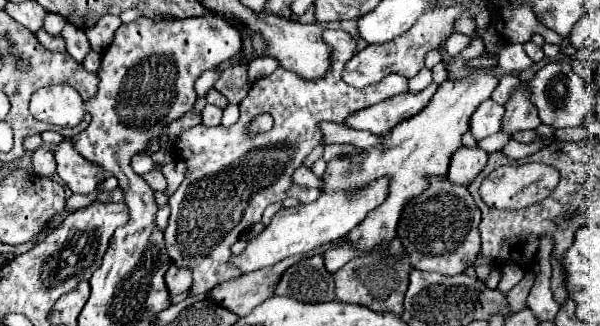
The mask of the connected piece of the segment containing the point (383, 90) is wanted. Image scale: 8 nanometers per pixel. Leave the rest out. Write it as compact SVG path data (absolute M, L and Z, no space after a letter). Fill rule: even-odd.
M326 29L324 31L324 39L326 43L330 43L332 47L332 65L330 65L330 73L324 79L318 81L304 81L300 79L296 73L292 71L284 71L282 67L278 67L272 75L252 83L246 99L240 103L240 119L238 123L230 125L230 127L204 127L204 125L196 125L188 131L182 133L182 137L176 143L176 153L180 151L182 159L188 163L190 171L188 177L182 181L182 185L178 187L178 191L174 191L170 195L170 207L172 207L172 215L168 221L168 227L164 231L164 239L166 239L166 249L168 255L172 259L172 263L180 265L180 267L192 267L192 295L200 295L204 291L210 291L212 287L216 287L218 283L230 281L240 277L242 271L236 271L230 265L232 259L232 251L230 247L240 239L240 235L254 223L260 223L260 217L264 213L264 209L270 203L278 203L284 201L288 197L296 197L300 203L310 203L316 201L320 197L318 189L308 189L302 187L298 183L292 181L294 171L304 163L304 159L310 155L310 151L318 145L326 145L324 143L324 135L320 133L320 125L322 121L334 121L344 125L348 115L366 109L374 103L380 103L388 97L394 97L398 93L408 91L408 85L402 75L386 75L384 81L368 85L364 89L354 89L350 85L346 85L342 81L342 69L346 65L348 59L352 59L352 55L356 53L356 39L346 33L346 31L334 31L334 29ZM256 115L272 115L274 119L274 127L266 133L258 133L258 135L250 135L246 131L246 127L250 125L250 121L256 119Z

